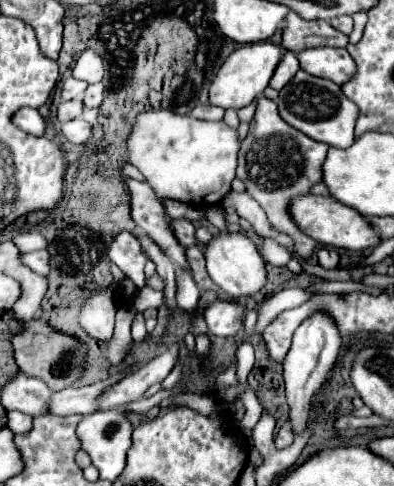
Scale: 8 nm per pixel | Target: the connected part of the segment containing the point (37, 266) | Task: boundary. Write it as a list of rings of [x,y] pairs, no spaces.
[[[33,251],[33,253],[25,253],[23,255],[23,263],[27,267],[31,267],[35,273],[39,275],[47,275],[49,273],[49,253],[47,251]]]

